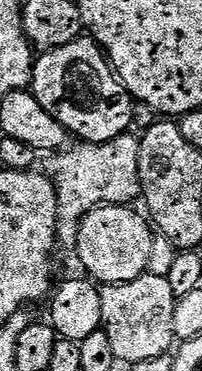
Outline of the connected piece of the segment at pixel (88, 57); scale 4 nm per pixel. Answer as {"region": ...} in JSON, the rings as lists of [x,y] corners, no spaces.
{"region":[[[83,35],[75,43],[67,43],[67,47],[55,47],[55,51],[47,51],[40,54],[34,60],[33,63],[33,83],[31,86],[31,92],[34,99],[39,103],[39,107],[43,107],[43,111],[47,111],[47,115],[51,115],[54,119],[62,125],[66,131],[66,134],[72,135],[73,133],[82,142],[91,145],[107,145],[109,142],[114,141],[119,135],[130,132],[132,121],[132,107],[135,102],[135,98],[125,90],[125,84],[121,81],[121,78],[117,76],[112,65],[109,64],[104,49],[93,40],[92,36]]]}

